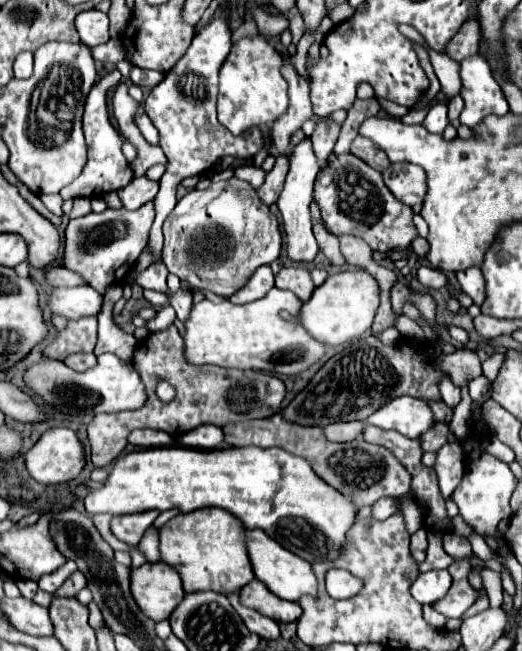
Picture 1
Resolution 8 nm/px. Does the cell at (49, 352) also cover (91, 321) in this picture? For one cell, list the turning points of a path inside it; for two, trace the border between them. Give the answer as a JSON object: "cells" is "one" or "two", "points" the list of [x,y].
{"cells":"one","points":[[69,331]]}

